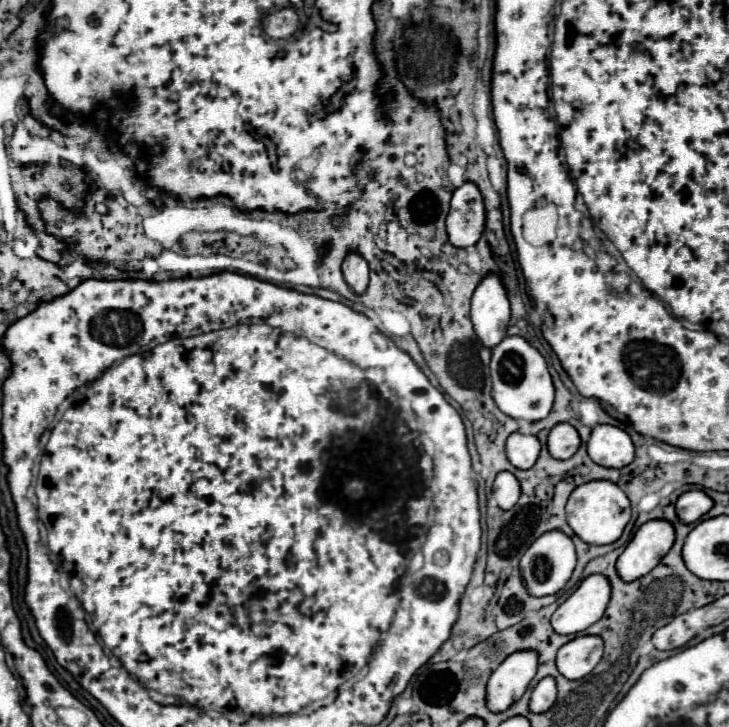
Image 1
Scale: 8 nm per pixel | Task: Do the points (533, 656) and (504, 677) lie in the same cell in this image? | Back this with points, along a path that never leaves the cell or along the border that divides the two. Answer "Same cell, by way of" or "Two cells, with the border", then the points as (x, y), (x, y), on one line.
Same cell, by way of (519, 671)

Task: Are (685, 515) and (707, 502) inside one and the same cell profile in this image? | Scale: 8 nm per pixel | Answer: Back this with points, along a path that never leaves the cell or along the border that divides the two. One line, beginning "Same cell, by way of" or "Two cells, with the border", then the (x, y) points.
Same cell, by way of (696, 506)

